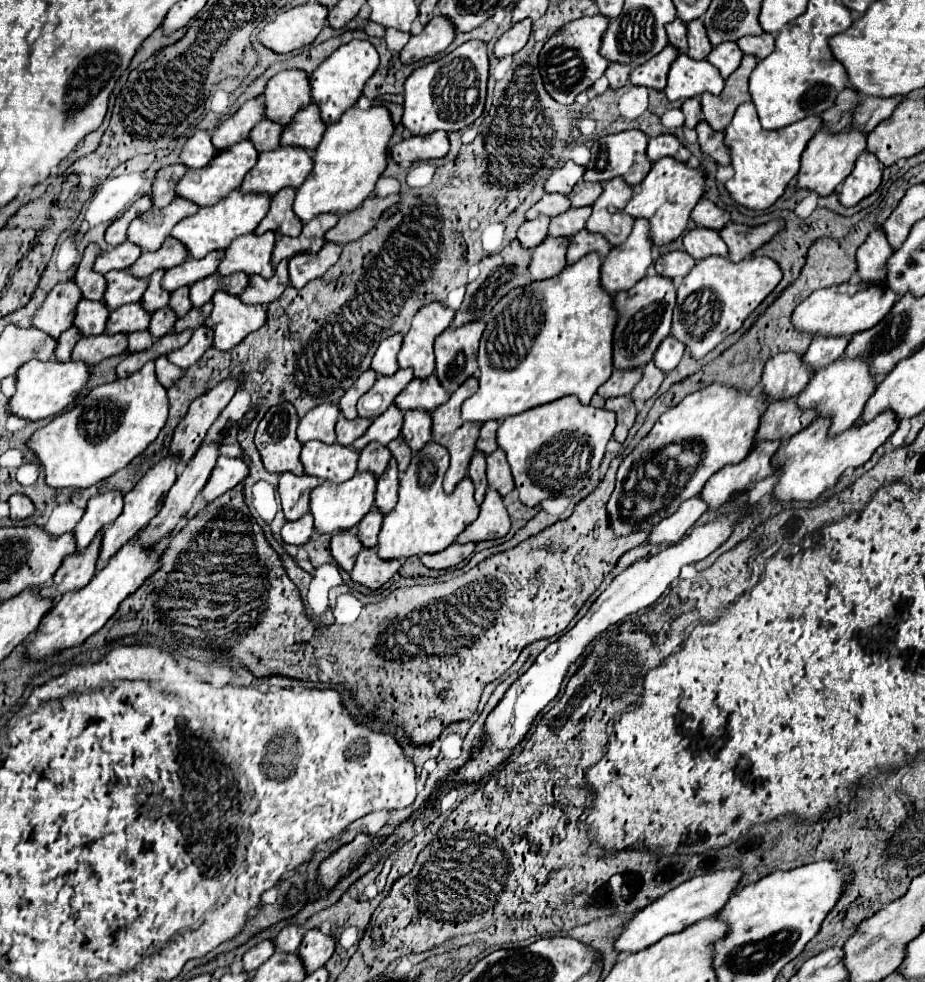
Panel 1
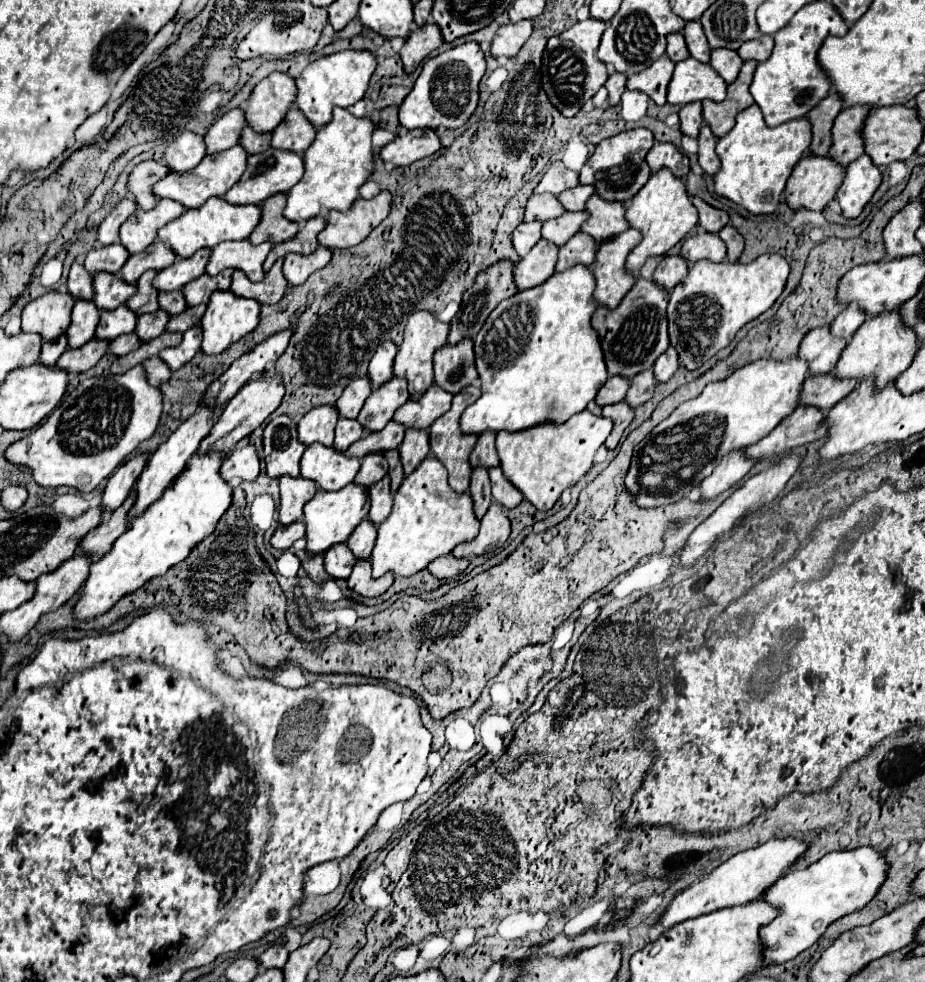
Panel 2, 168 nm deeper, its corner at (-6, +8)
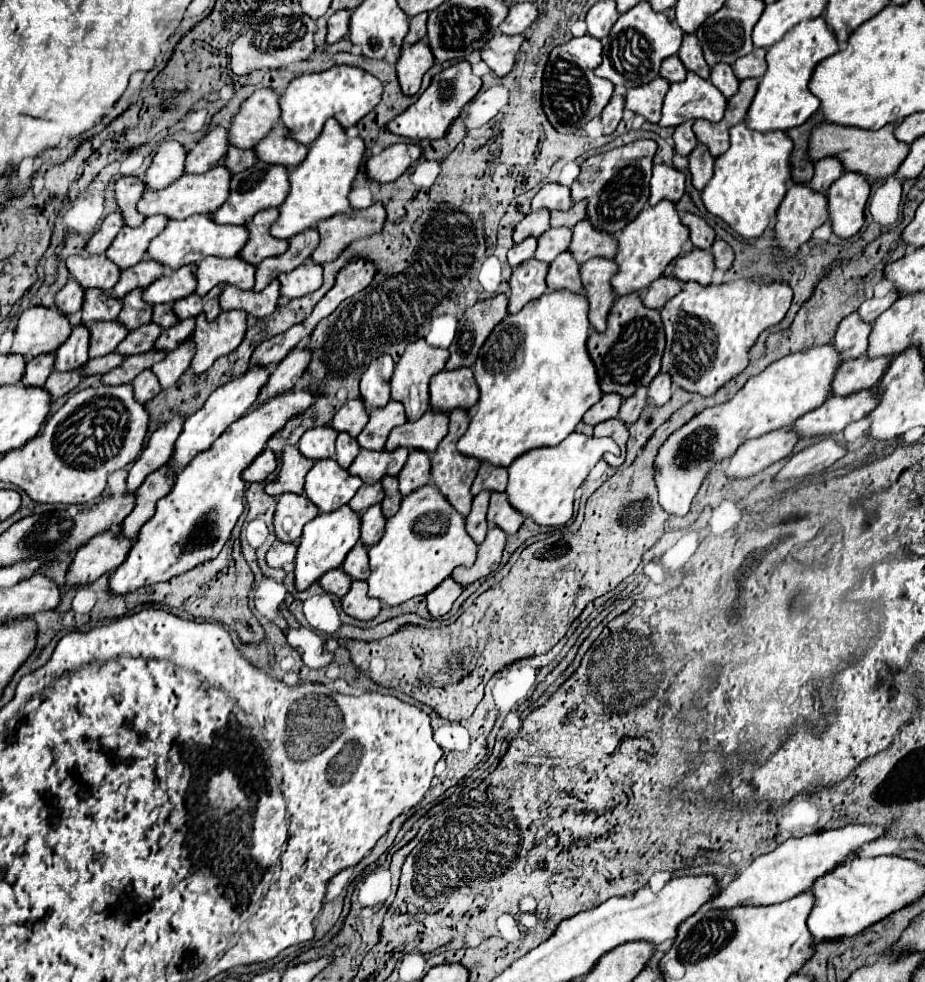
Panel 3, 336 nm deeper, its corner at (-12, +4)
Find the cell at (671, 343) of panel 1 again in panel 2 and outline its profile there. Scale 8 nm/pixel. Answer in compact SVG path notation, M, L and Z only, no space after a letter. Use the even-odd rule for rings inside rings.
M670 346L670 348L654 362L654 378L656 378L658 382L668 382L676 370L678 370L676 350Z

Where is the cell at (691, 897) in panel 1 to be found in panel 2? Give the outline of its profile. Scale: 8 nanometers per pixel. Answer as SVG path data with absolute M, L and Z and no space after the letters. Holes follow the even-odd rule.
M780 838L780 840L768 840L762 846L738 852L736 856L732 856L730 860L720 864L714 872L700 878L688 890L678 894L672 900L670 908L664 912L664 916L660 918L660 924L664 928L672 928L674 924L684 922L688 918L696 918L696 916L702 916L702 914L708 914L708 912L714 912L720 908L740 906L740 904L758 900L760 896L764 896L764 892L772 884L776 884L776 880L780 880L790 870L790 866L806 852L806 848L808 848L808 844L804 840Z

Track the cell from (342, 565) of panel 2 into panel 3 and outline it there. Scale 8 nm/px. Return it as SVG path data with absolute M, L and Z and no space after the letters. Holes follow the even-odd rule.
M334 568L334 572L326 574L320 578L320 586L330 592L330 594L338 594L338 596L344 596L348 590L350 590L350 576L346 576L346 572L342 572L342 568Z

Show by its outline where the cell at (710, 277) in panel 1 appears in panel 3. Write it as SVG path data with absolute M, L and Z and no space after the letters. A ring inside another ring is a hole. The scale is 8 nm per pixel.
M750 278L708 286L684 282L680 294L662 308L666 330L662 372L670 372L672 382L690 392L702 396L714 394L722 384L746 368L748 348L762 330L784 318L790 302L792 288L788 282L766 284Z

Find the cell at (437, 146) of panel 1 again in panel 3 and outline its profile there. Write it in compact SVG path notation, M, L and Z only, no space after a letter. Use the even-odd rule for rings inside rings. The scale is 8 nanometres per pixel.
M394 144L394 146L388 146L380 154L372 156L366 162L366 174L372 180L378 180L382 184L394 182L414 162L418 162L422 154L424 154L424 148L418 146L418 144Z

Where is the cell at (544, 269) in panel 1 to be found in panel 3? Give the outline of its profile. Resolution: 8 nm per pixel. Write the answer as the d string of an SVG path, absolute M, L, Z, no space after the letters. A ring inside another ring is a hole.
M526 260L522 262L510 278L510 292L508 292L508 312L514 314L518 310L522 310L530 300L536 300L538 296L542 296L548 288L546 288L546 272L548 272L550 264L542 264L540 260Z

